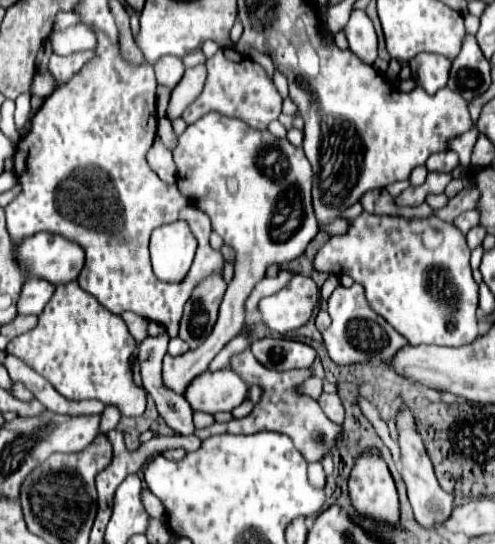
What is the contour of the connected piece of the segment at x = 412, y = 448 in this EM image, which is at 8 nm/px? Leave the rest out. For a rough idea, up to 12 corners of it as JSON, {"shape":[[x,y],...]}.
{"shape":[[396,413],[400,467],[416,521],[442,523],[452,495],[440,489],[414,415]]}

